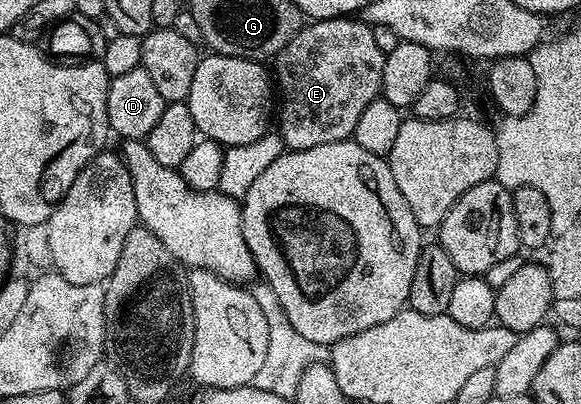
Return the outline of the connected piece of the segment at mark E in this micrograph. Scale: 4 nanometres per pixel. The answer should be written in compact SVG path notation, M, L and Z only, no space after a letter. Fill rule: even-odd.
M333 16L330 20L314 20L303 26L272 60L276 88L279 93L282 91L282 109L278 108L276 112L276 131L282 137L283 145L290 150L308 150L312 146L351 139L368 102L379 99L385 61L386 53L376 46L371 25L361 18Z

